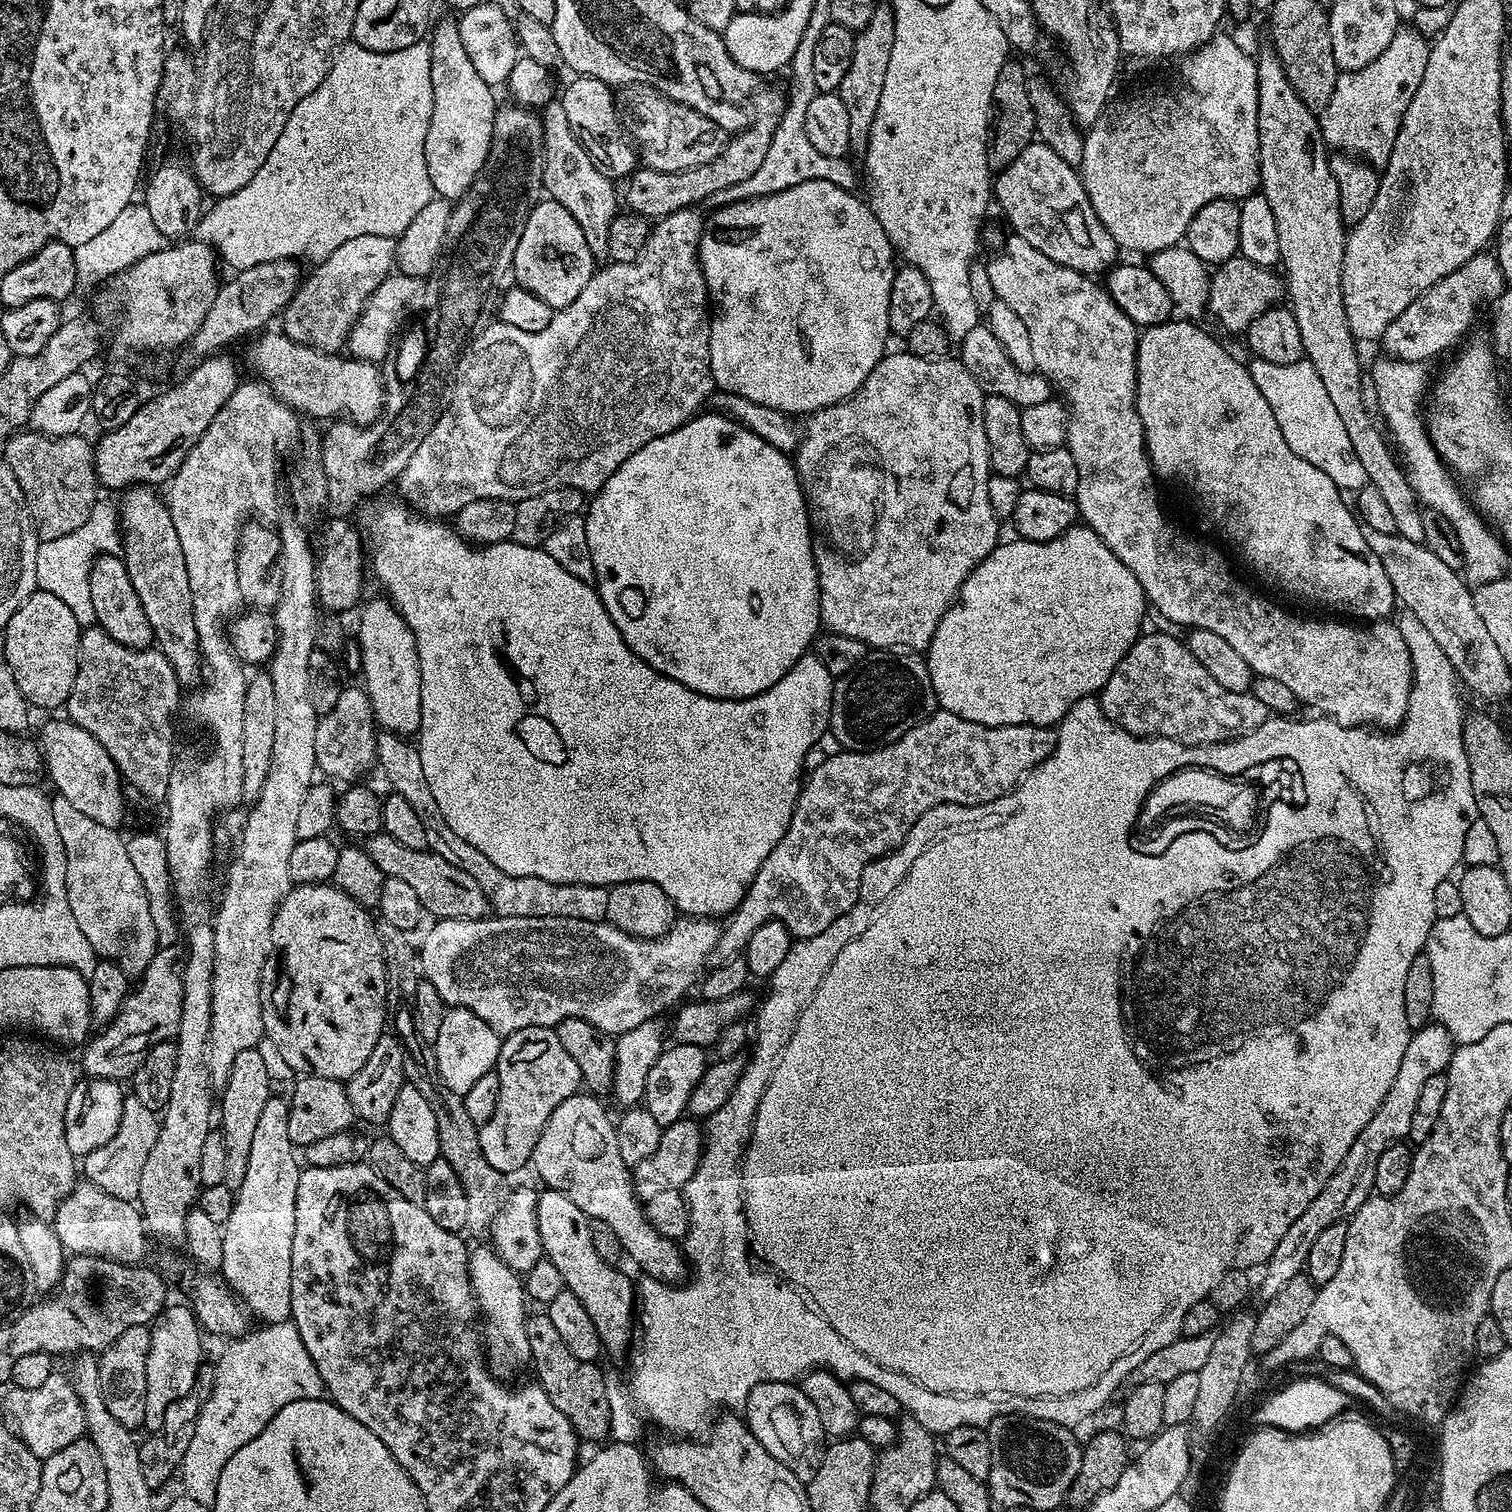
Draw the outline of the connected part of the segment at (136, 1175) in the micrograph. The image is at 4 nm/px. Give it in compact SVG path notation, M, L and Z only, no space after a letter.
M129 1095L122 1106L122 1120L118 1122L118 1132L114 1138L110 1138L106 1146L98 1146L98 1150L83 1157L83 1179L114 1198L135 1201L140 1194L142 1166L146 1166L146 1158L150 1158L150 1150L154 1150L159 1133L157 1113L150 1106L142 1106L136 1096Z

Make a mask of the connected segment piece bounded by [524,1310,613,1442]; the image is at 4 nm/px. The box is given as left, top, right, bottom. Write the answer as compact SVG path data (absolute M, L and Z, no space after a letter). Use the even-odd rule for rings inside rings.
M536 1310L524 1321L524 1329L528 1335L528 1355L530 1364L536 1367L535 1379L541 1388L546 1390L550 1402L566 1418L570 1418L570 1426L574 1426L577 1437L581 1441L609 1439L612 1430L612 1402L613 1397L608 1396L608 1384L604 1381L604 1372L596 1362L582 1362L582 1358L574 1358L570 1354L566 1342L558 1335L554 1322L550 1322L547 1311Z

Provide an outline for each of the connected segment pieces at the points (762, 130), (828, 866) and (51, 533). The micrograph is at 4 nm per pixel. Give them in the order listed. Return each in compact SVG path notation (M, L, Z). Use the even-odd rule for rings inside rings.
M768 88L757 91L750 101L750 123L743 132L737 132L729 139L727 146L713 161L698 165L696 168L682 172L656 172L645 166L637 167L631 176L627 177L628 189L623 189L622 196L628 199L627 207L631 211L649 218L669 216L683 208L700 206L708 202L712 194L729 189L746 178L757 173L758 166L765 161L766 152L774 138L775 128L779 126L780 116L784 112L786 96L783 91L775 92Z
M937 710L918 726L906 730L906 734L893 744L870 748L866 752L841 750L834 754L834 758L826 758L822 766L807 773L808 781L806 776L782 842L770 850L766 862L762 862L748 887L744 901L731 913L728 926L726 924L720 933L715 955L720 958L739 957L750 942L750 934L754 934L762 922L771 920L785 924L788 933L796 940L822 934L830 922L842 918L842 914L854 906L868 863L898 848L926 810L939 804L994 802L1012 791L1027 772L1034 771L1047 756L1052 755L1054 749L1056 733L1051 727L1015 724L995 728L966 722L966 718L958 718L958 714Z
M31 430L13 432L16 433L4 444L2 458L10 466L22 490L37 537L46 541L70 534L82 526L98 502L98 481L92 466L93 445L87 444L80 434L47 436Z

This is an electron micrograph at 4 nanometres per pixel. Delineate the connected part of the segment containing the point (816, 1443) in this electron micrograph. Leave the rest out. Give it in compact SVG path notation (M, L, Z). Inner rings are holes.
M791 1381L759 1383L747 1396L747 1402L742 1406L742 1416L754 1438L778 1462L782 1462L805 1484L813 1480L823 1462L826 1433L818 1410L806 1396L803 1387Z

